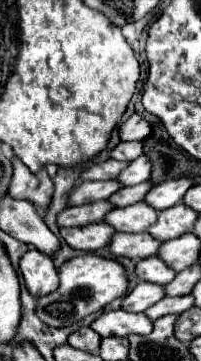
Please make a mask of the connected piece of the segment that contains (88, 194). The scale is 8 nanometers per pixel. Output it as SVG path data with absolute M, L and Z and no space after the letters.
M111 179L111 181L83 181L71 189L71 193L67 195L67 203L69 205L85 205L91 201L109 199L119 187L121 187L121 183L117 183L115 179Z

